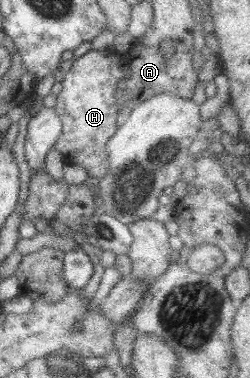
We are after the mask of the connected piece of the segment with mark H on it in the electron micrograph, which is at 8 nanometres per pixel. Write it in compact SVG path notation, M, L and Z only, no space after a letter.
M109 48L102 51L91 49L88 53L73 58L74 65L61 82L63 89L57 95L53 108L63 124L62 134L53 148L63 154L66 162L83 166L90 180L105 176L109 167L106 146L118 127L119 108L115 90L124 76L120 64L126 60L126 57Z

